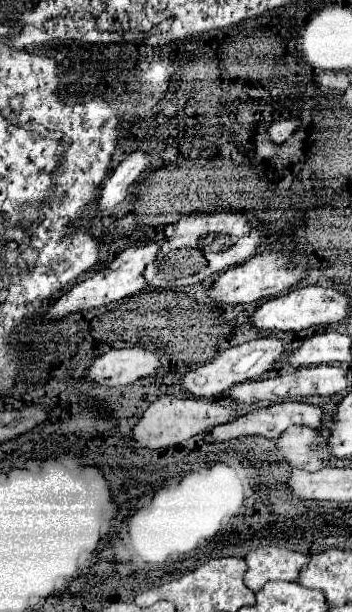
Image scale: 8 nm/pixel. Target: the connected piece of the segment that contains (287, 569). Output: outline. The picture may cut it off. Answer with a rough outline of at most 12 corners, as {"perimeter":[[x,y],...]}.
{"perimeter":[[286,547],[246,555],[246,585],[298,581],[310,559]]}

